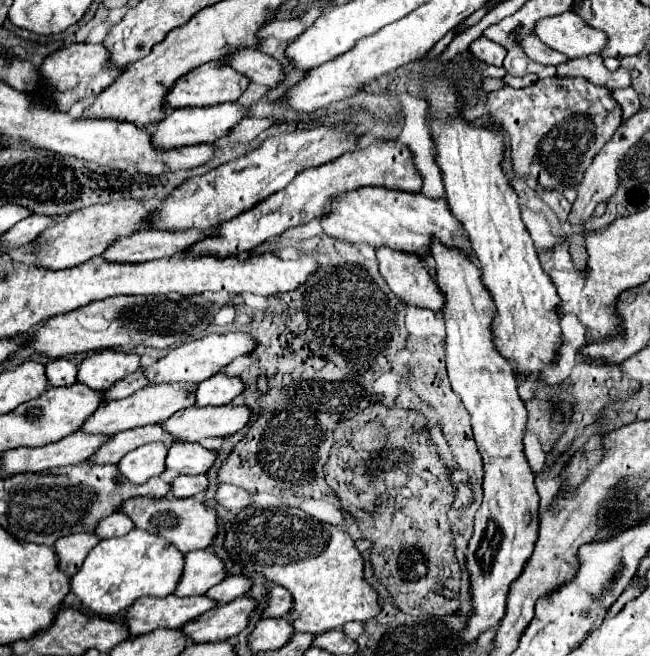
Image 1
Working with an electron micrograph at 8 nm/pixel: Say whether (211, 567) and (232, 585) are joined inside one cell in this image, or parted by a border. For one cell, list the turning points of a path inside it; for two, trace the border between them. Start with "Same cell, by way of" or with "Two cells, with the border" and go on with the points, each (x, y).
Two cells, with the border (206, 595), (206, 593), (213, 586), (220, 584), (228, 576)

